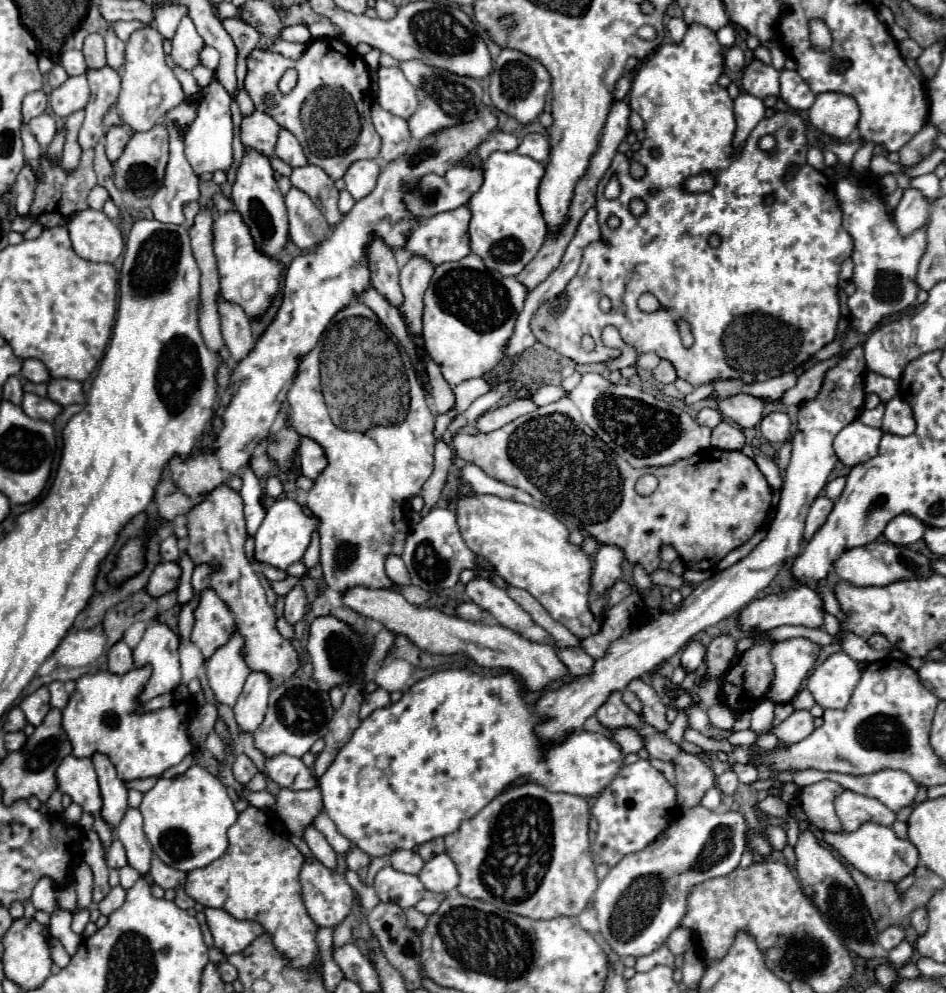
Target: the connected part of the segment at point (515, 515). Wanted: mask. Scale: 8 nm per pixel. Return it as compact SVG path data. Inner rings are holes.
M460 486L460 500L458 500L458 528L462 532L462 538L466 546L474 552L484 556L496 572L512 586L528 590L546 610L548 614L564 624L572 634L576 634L580 640L598 634L600 622L596 616L592 616L592 610L588 608L588 594L590 594L590 576L592 576L592 560L582 550L580 544L572 544L568 540L568 528L550 512L544 508L532 506L532 504L520 504L514 500L502 500L498 496L476 496L470 492L468 486Z

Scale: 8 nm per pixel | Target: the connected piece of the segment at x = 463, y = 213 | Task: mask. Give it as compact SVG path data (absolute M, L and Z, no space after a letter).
M460 206L452 212L442 212L436 214L424 222L420 222L406 238L404 250L410 252L412 256L424 256L432 266L440 266L444 262L458 262L464 256L470 254L468 246L468 222L470 222L470 210L466 206Z

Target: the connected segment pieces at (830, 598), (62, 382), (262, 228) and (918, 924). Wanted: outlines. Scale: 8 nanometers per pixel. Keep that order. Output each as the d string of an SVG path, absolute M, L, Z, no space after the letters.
M818 588L818 592L820 592L822 600L824 600L824 610L826 610L828 614L836 616L836 618L838 618L838 622L846 622L846 620L848 620L848 616L842 612L842 608L840 608L840 604L838 604L838 600L836 600L834 592L830 592L830 590L826 590L826 588Z
M60 378L60 380L50 380L48 384L48 398L60 406L68 406L74 402L84 402L82 394L82 384L70 378Z
M246 148L244 152L246 154L242 156L242 162L236 172L236 182L232 184L232 200L234 200L236 210L242 214L244 222L248 224L258 250L266 256L276 256L288 240L288 220L286 220L284 196L280 194L278 184L274 180L270 160L264 154L256 152L254 148Z
M922 906L922 908L916 908L916 910L910 914L910 924L914 926L914 930L916 930L918 934L922 934L922 932L926 930L926 926L928 926L928 912L926 912L924 906Z

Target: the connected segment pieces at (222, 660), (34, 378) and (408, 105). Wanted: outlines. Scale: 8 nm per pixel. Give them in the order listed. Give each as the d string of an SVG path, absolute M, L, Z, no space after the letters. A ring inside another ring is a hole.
M236 628L230 640L220 646L212 658L206 660L208 682L216 694L216 700L228 706L234 706L246 676L250 674L246 656L244 656L244 636Z
M28 358L28 360L22 362L20 376L30 380L30 382L48 382L50 380L50 374L48 374L46 366L40 360L34 360L34 358Z
M378 68L378 104L404 120L414 114L416 92L400 68Z

